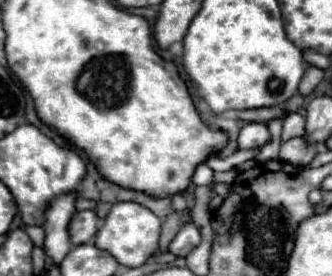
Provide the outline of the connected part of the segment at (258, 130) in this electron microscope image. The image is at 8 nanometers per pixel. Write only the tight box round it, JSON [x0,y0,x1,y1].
[239,123,269,149]

